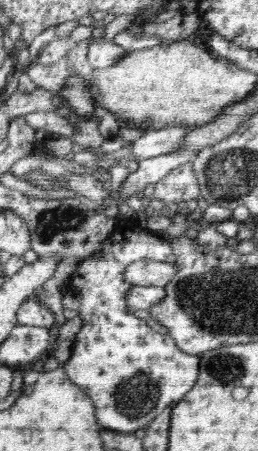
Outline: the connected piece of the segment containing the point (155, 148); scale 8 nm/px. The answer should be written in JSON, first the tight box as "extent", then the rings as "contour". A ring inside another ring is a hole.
{"extent":[131,126,192,162],"contour":[[[169,126],[163,129],[150,129],[132,143],[131,151],[139,162],[146,158],[156,157],[177,150],[186,132],[192,126]]]}

